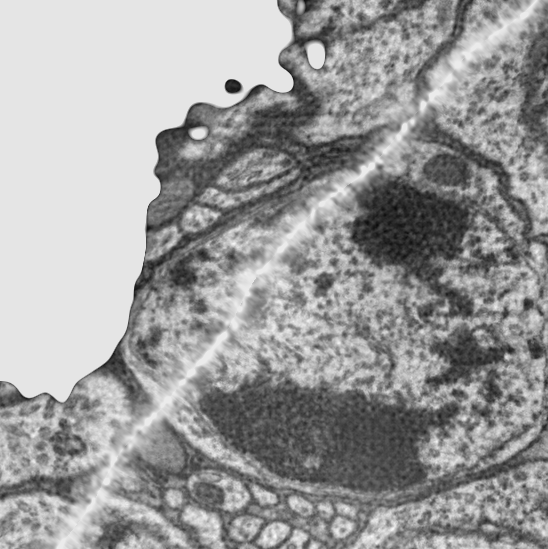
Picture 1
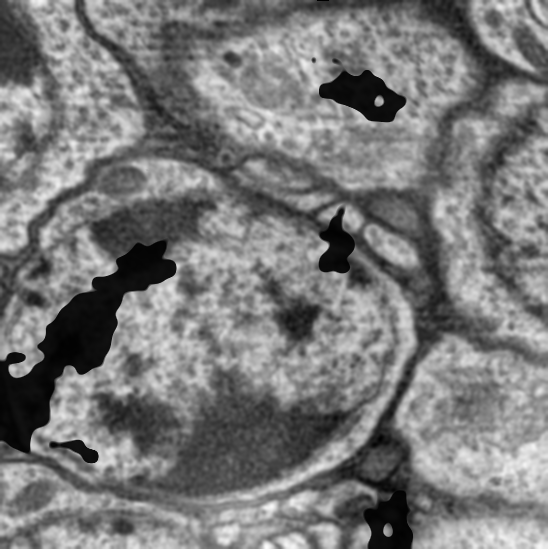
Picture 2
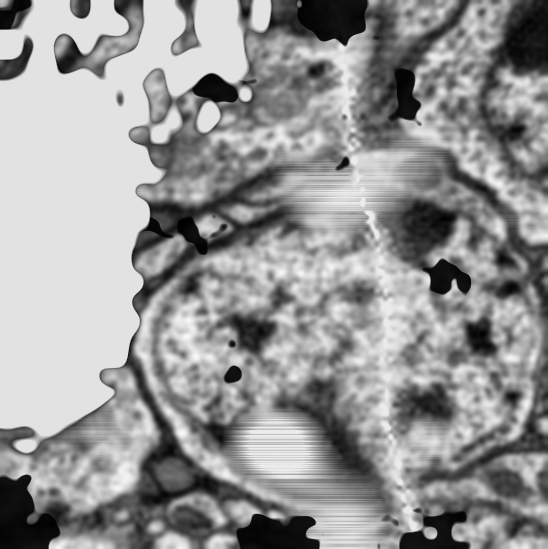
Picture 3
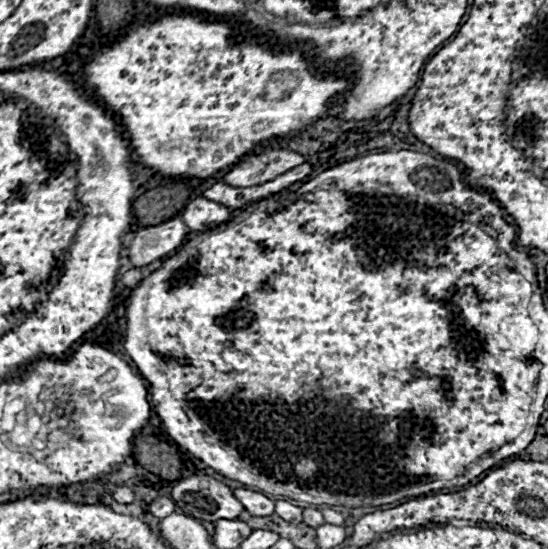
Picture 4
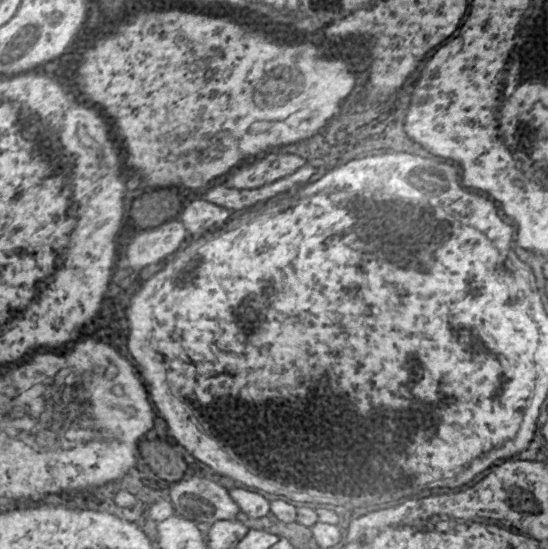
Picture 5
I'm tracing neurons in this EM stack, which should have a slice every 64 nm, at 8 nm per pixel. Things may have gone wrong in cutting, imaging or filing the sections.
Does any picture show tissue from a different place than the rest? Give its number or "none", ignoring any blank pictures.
none

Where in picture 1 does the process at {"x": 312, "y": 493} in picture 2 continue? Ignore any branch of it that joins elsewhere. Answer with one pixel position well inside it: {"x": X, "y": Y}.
{"x": 263, "y": 496}

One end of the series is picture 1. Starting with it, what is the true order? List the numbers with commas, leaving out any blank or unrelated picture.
1, 4, 5, 2, 3

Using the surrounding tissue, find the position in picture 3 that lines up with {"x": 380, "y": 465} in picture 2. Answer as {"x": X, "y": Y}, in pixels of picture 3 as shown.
{"x": 169, "y": 475}

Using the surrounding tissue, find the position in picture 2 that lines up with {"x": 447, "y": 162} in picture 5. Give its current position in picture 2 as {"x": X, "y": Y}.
{"x": 100, "y": 162}

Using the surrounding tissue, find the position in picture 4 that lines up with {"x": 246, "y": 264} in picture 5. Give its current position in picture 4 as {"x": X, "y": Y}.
{"x": 246, "y": 264}

